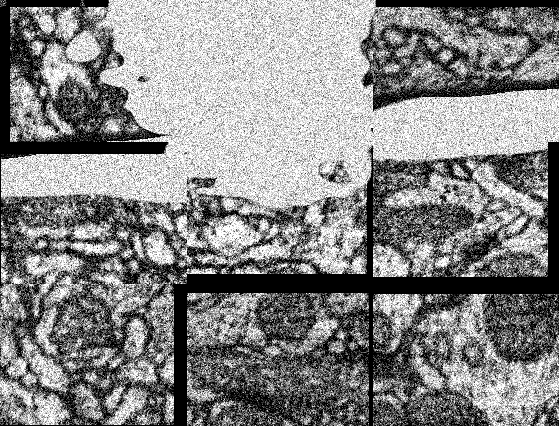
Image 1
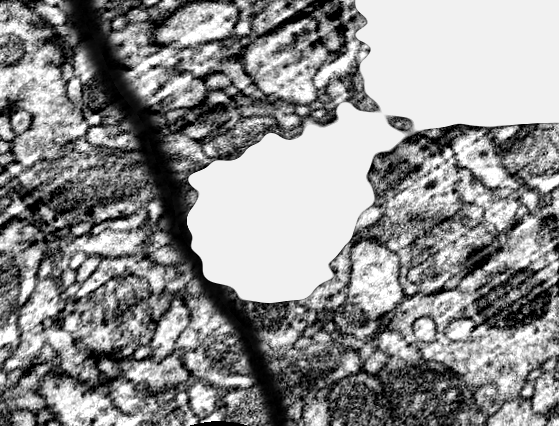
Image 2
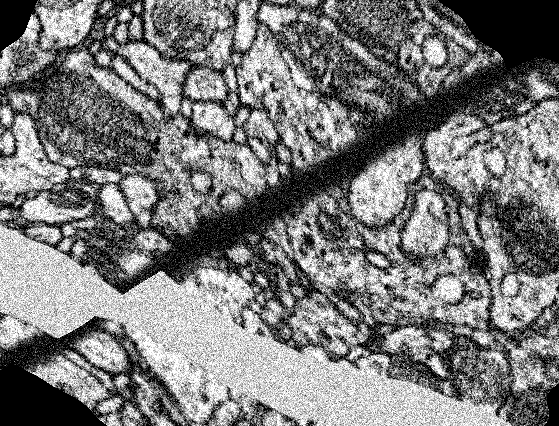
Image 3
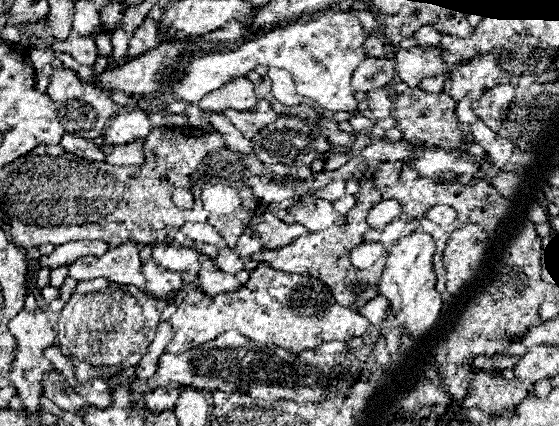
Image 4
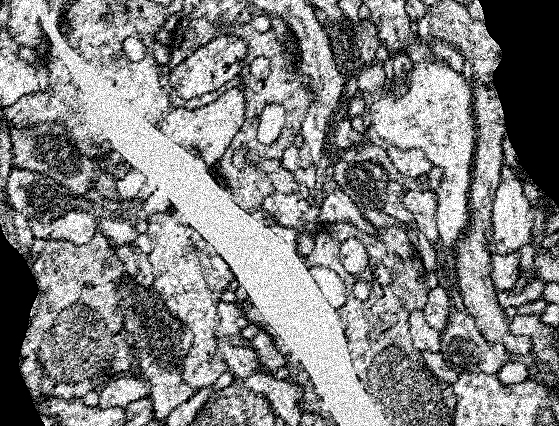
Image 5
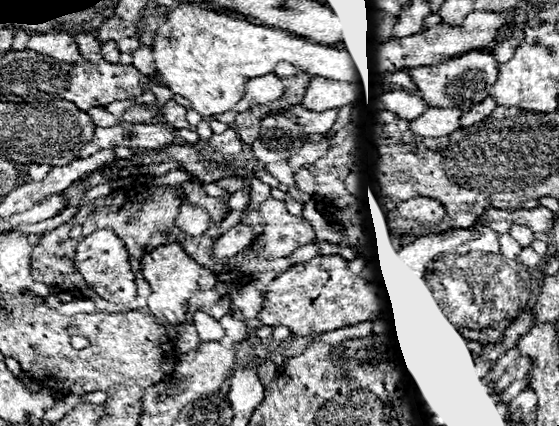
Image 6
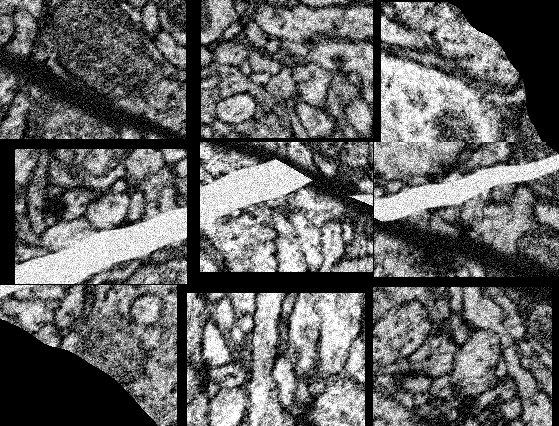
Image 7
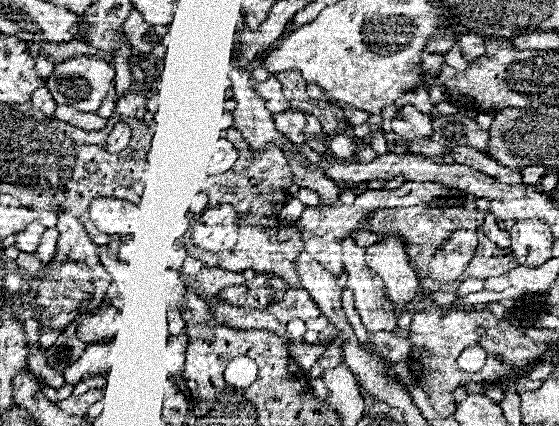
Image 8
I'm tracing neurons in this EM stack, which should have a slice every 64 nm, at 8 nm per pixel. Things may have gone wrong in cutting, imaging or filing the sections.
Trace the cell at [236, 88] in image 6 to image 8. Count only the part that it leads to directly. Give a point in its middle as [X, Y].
[359, 53]

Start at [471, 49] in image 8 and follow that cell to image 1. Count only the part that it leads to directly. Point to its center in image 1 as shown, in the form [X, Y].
[394, 37]

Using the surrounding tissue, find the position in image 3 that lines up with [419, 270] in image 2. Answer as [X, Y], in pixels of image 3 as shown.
[430, 214]

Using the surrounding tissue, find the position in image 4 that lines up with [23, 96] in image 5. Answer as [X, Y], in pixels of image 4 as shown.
[464, 381]

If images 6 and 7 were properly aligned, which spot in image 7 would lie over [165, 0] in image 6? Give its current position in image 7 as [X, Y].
[482, 97]

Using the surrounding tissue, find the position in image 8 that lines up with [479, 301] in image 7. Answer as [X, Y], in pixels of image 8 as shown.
[507, 198]

